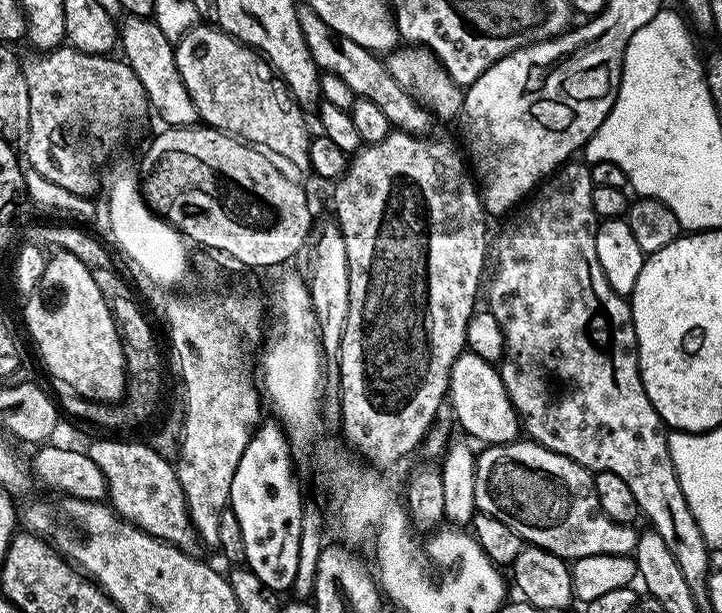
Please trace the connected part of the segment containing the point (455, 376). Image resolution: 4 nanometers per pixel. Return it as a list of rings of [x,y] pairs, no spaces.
[[[465,350],[454,362],[448,378],[446,400],[449,405],[452,403],[457,422],[473,436],[473,441],[481,440],[481,445],[511,444],[521,435],[520,417],[516,415],[506,394],[506,386],[497,365],[493,361],[478,358],[478,354]]]

